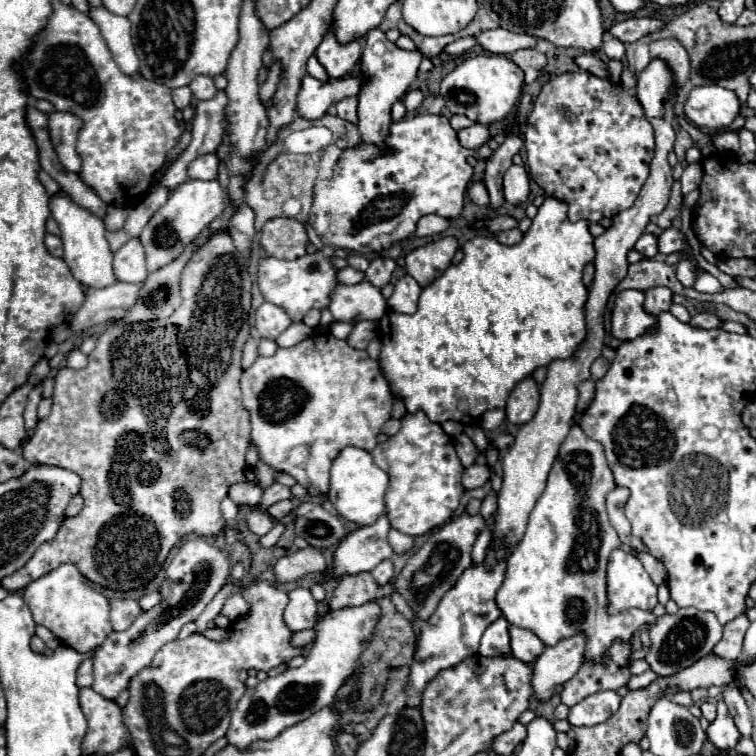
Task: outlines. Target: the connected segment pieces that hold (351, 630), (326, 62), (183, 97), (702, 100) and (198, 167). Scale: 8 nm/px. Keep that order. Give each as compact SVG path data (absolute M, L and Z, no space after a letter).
M367 602L367 604L357 606L357 608L341 608L341 610L329 612L317 624L317 638L315 638L303 666L287 668L285 672L259 682L255 688L245 690L245 696L239 700L239 704L231 716L231 726L227 730L229 744L235 744L237 748L247 748L255 740L271 740L277 734L281 734L283 730L287 730L289 726L293 726L301 720L307 720L313 712L319 712L321 708L329 706L333 702L337 690L343 686L343 680L355 668L355 662L357 662L357 658L365 646L365 640L371 636L373 628L377 624L377 616L379 616L379 604L377 602Z
M329 26L329 30L325 32L321 44L317 46L317 60L321 62L321 66L327 70L327 74L331 78L339 78L345 74L351 74L361 58L361 48L363 48L363 40L365 38L355 38L347 44L341 44L335 34L333 28Z
M183 86L183 88L173 88L173 90L171 90L171 96L173 96L173 102L175 102L175 106L177 106L179 110L183 110L183 108L189 106L189 104L193 104L193 94L191 94L191 90L189 90L187 86Z
M715 84L699 86L691 90L685 102L685 114L699 128L719 130L729 126L739 114L739 100L735 92L729 92L727 88Z
M205 154L195 158L189 164L189 178L199 180L217 180L219 178L219 156L217 154Z

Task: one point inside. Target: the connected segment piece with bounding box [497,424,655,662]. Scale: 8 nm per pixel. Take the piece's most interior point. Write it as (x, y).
(554, 586)

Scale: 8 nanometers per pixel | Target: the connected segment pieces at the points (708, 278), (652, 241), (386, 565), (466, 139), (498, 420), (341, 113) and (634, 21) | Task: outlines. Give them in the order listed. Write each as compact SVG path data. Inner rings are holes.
M701 274L699 278L697 278L697 282L695 282L695 290L697 292L707 292L707 294L713 294L713 292L723 292L725 288L719 284L719 280L715 278L715 276L711 276L711 274Z
M645 232L645 234L637 240L635 250L641 252L645 258L655 258L655 256L657 256L657 238L655 238L655 234Z
M383 560L379 566L375 566L371 570L371 576L377 580L377 584L387 584L391 578L393 578L393 564L391 560Z
M473 124L471 128L465 128L457 134L459 144L465 148L479 148L481 144L485 144L491 138L491 130L487 124Z
M504 409L489 410L482 415L480 425L485 431L492 431L498 428L505 418L506 413Z
M351 96L351 98L343 98L335 104L335 110L337 110L337 116L347 120L347 122L357 122L357 98Z
M629 18L615 24L609 32L621 42L637 42L639 38L657 32L657 28L665 28L665 20L659 18Z

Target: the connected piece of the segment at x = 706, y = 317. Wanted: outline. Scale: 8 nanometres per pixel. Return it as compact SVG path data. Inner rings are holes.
M703 312L703 314L697 314L691 318L691 324L693 326L699 326L699 328L721 328L725 320L721 320L719 316L715 314L709 314L709 312Z

